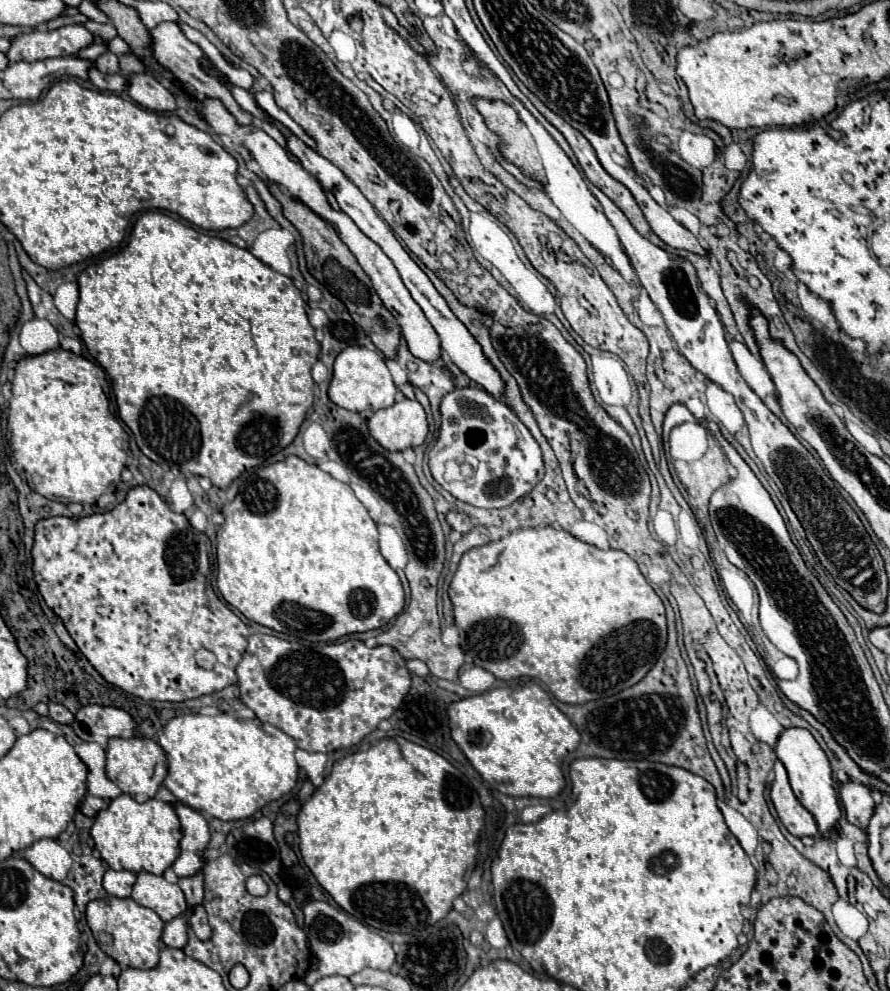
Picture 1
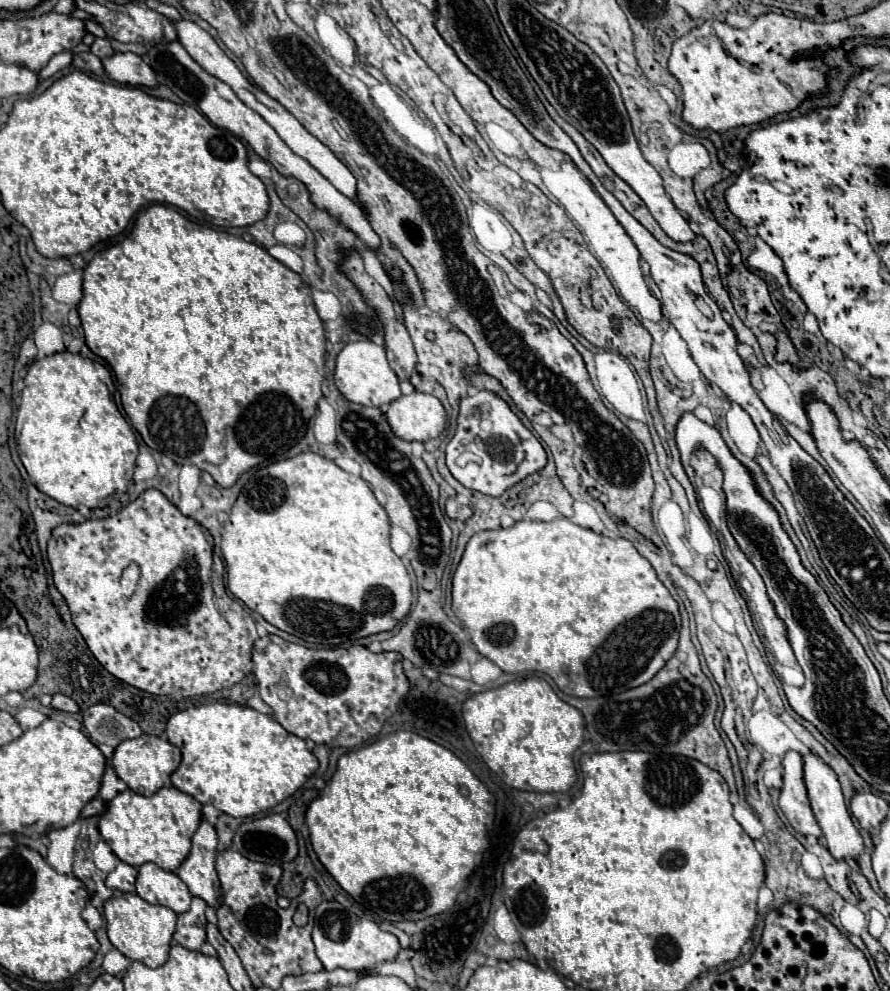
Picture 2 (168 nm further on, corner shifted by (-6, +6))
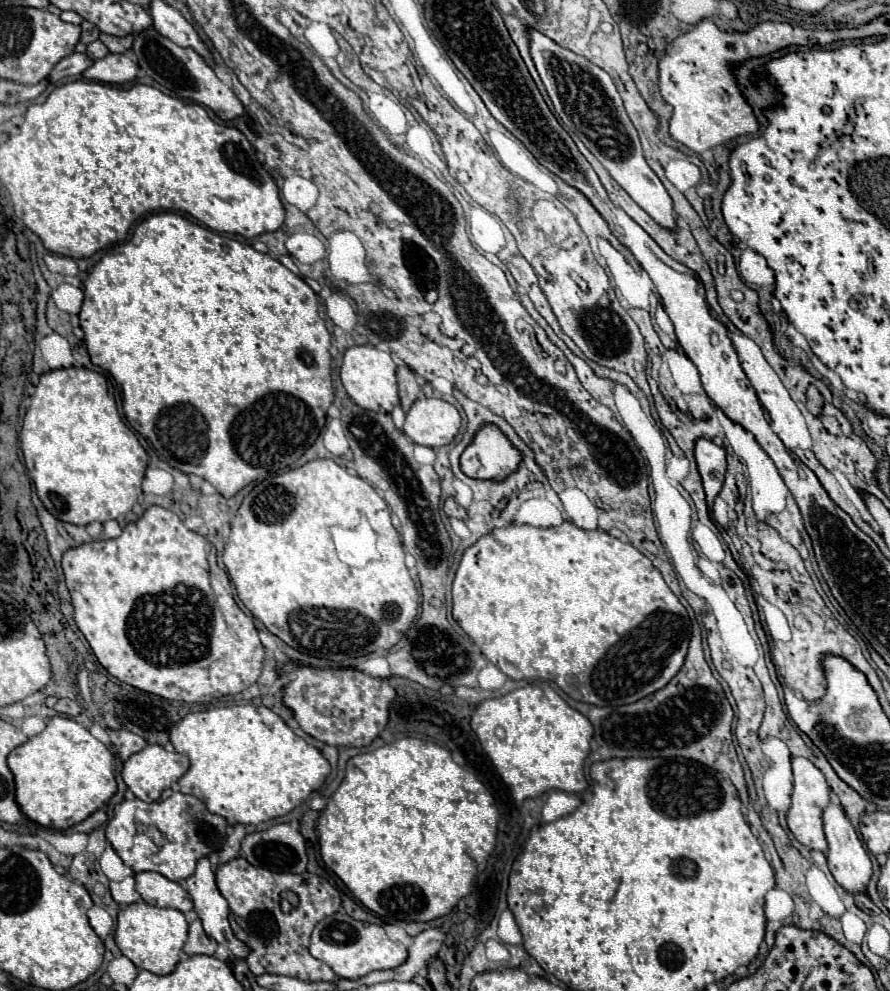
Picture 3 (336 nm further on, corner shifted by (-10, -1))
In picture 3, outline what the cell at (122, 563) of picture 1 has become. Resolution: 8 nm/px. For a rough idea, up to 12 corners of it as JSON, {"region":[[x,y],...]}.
{"region":[[161,506],[63,554],[101,666],[165,700],[255,684],[207,538]]}

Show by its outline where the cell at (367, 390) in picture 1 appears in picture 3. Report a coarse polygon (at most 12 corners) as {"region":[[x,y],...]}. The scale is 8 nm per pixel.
{"region":[[351,346],[341,382],[371,412],[399,404],[397,364],[375,346]]}

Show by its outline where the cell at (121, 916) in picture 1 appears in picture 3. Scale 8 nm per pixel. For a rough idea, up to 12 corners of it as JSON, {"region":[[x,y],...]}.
{"region":[[121,908],[115,942],[143,970],[169,974],[187,940],[179,910]]}

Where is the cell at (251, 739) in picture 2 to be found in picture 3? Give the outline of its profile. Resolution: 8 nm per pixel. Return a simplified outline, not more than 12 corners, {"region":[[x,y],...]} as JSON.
{"region":[[265,706],[187,714],[179,790],[257,826],[331,772]]}

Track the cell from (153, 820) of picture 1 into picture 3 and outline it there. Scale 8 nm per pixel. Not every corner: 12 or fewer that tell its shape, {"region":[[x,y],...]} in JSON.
{"region":[[167,788],[123,800],[107,840],[133,872],[183,880],[227,832]]}

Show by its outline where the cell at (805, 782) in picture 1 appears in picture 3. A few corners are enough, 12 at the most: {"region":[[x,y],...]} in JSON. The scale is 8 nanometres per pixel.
{"region":[[837,802],[823,810],[833,878],[863,892],[871,860]]}

